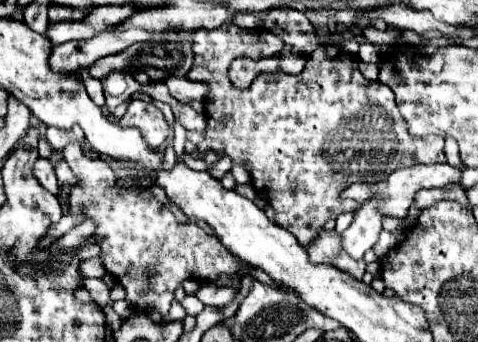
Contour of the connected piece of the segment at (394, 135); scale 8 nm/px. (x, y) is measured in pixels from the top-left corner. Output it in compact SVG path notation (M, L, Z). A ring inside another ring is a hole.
M227 20L219 29L222 30L196 30L194 32L194 66L192 70L188 72L188 80L194 80L194 82L206 82L210 86L210 92L206 92L206 100L204 100L204 112L206 112L206 130L204 130L204 140L196 146L196 150L190 154L192 158L204 158L204 154L208 152L214 152L216 156L228 156L232 160L232 164L240 164L240 166L248 166L248 172L252 176L252 186L256 190L256 194L260 198L264 198L276 212L276 224L284 226L286 230L290 230L298 242L302 246L306 246L316 234L318 230L330 220L330 218L336 218L340 214L340 192L344 190L344 186L348 184L348 178L350 180L358 180L360 174L366 174L366 176L372 176L372 174L378 174L378 178L382 180L382 176L386 176L386 172L392 172L394 168L402 168L402 166L410 166L410 164L434 164L434 162L446 162L446 156L444 156L444 138L440 136L424 136L424 138L418 138L418 136L410 136L406 132L406 120L402 120L402 114L398 112L396 104L394 104L394 110L384 110L382 106L382 98L394 98L394 94L390 92L388 86L382 86L380 82L368 82L360 72L358 72L358 62L356 58L352 56L346 56L346 54L338 54L330 60L326 60L320 68L306 68L302 74L298 76L290 76L286 72L274 72L274 74L262 74L258 76L252 86L248 90L236 90L230 80L228 80L228 66L234 58L240 58L240 52L242 56L250 56L254 60L260 58L260 54L278 54L278 36L274 36L272 32L266 32L266 30L240 30L233 21ZM229 28L234 28L236 32L232 34Z

